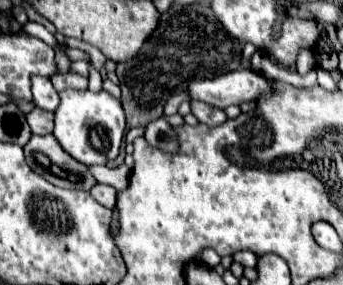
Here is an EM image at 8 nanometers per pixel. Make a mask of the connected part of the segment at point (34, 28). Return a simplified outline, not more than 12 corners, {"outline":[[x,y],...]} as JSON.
{"outline":[[27,21],[25,33],[31,33],[51,45],[55,51],[61,49],[57,39],[39,23]]}

